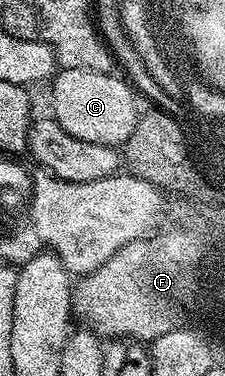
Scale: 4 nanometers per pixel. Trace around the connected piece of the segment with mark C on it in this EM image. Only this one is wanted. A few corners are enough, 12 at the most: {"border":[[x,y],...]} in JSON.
{"border":[[60,69],[50,113],[77,140],[122,147],[141,115],[115,74]]}

